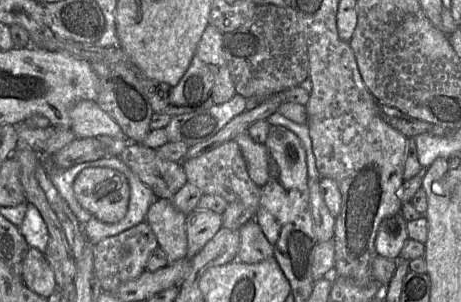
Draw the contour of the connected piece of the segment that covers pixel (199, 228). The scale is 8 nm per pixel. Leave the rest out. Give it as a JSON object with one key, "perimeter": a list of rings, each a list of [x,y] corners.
{"perimeter":[[[195,209],[186,218],[187,257],[193,258],[222,228],[222,215]]]}

